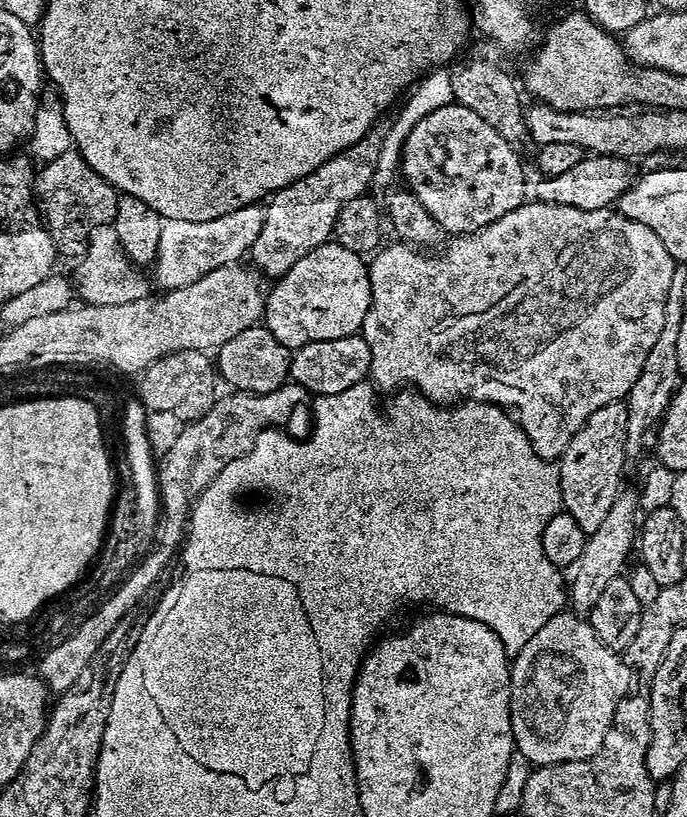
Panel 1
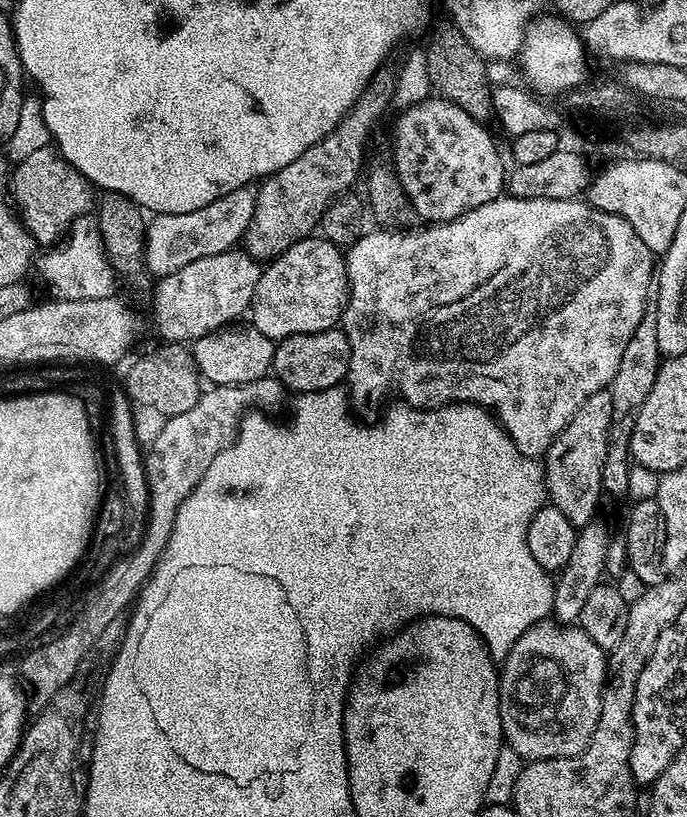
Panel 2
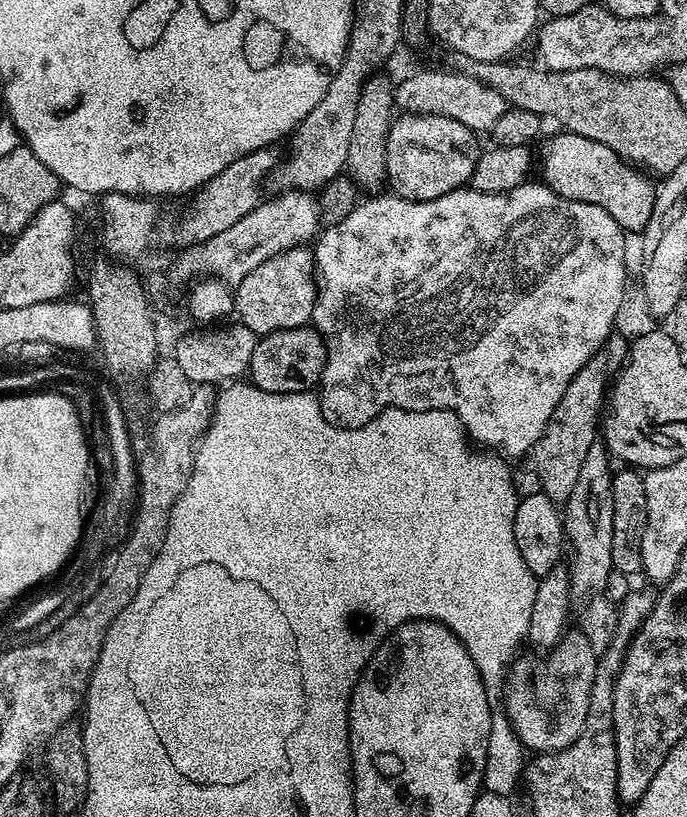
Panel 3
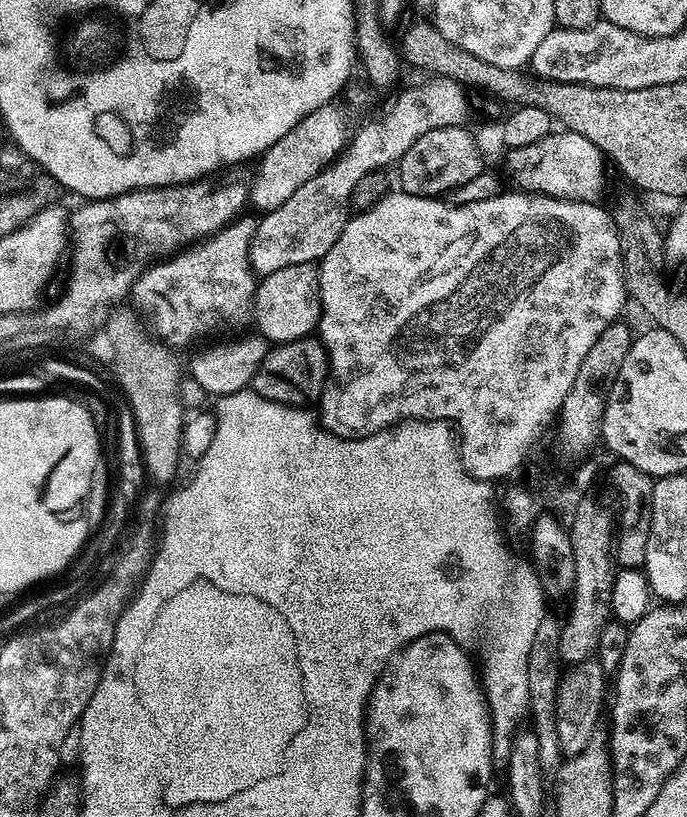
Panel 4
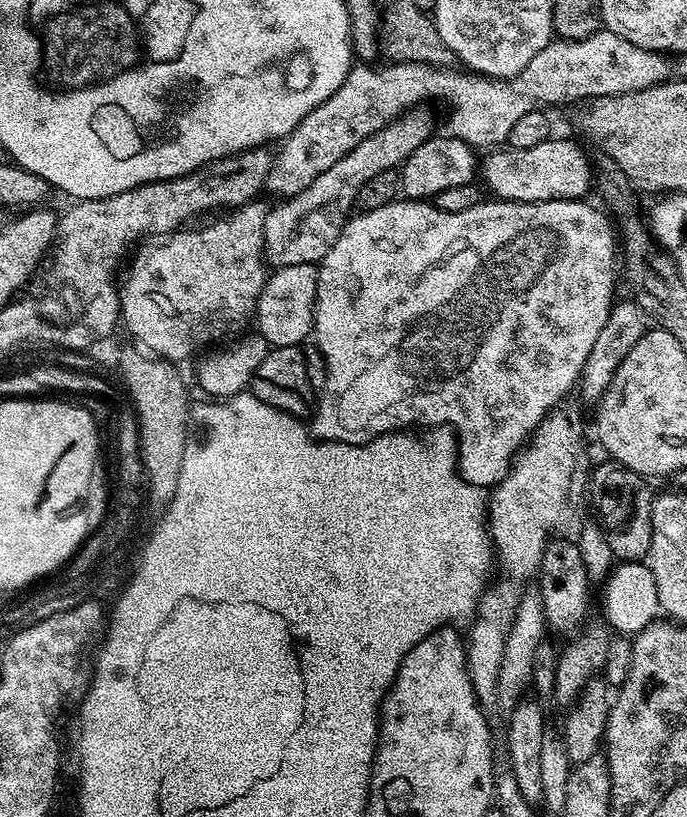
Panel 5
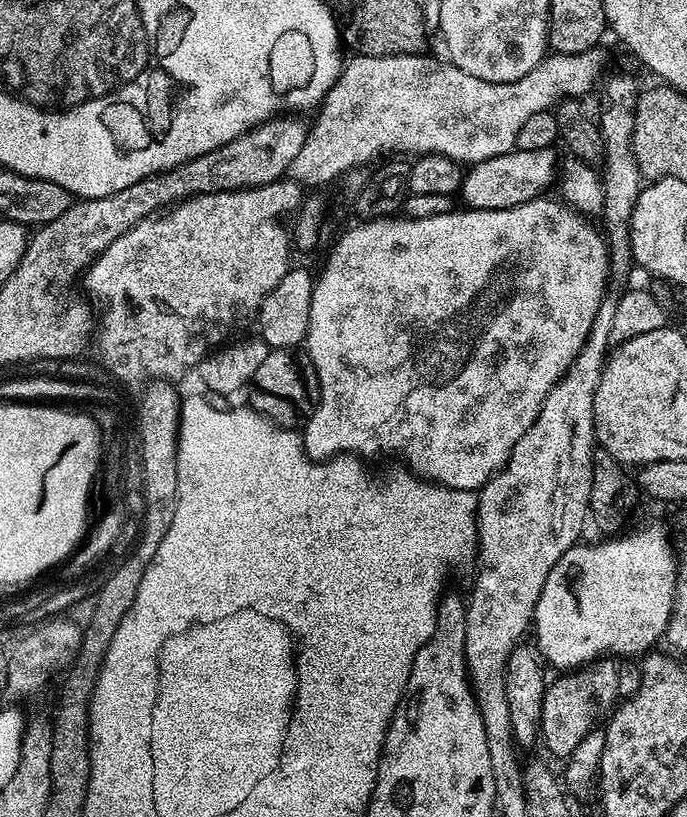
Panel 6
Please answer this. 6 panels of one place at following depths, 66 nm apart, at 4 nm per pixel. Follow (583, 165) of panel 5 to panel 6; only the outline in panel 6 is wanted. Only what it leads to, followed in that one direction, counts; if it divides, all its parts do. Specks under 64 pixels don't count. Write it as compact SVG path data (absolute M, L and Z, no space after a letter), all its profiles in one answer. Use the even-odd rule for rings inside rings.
M543 148L542 150L526 150L525 152L521 152L519 150L513 150L507 152L506 154L498 154L498 158L486 158L482 162L478 162L477 164L471 165L464 172L464 181L460 183L460 191L458 193L459 199L464 199L463 202L469 209L477 208L478 210L506 210L507 208L518 206L519 204L525 204L526 202L530 202L531 200L541 199L542 194L547 193L544 192L548 187L553 187L554 181L558 176L558 159L556 160L555 151L552 148Z

